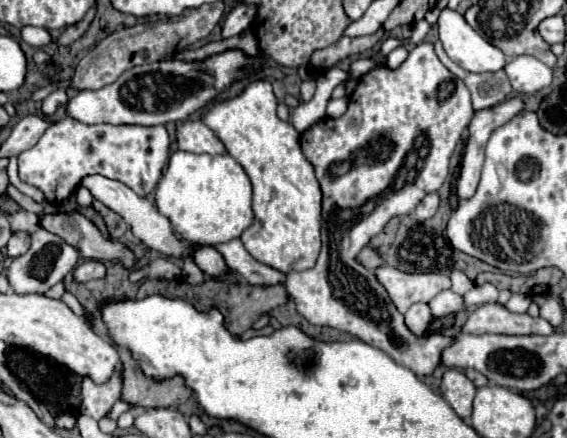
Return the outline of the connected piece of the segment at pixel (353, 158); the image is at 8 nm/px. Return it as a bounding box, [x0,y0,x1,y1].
[287,43,471,377]

